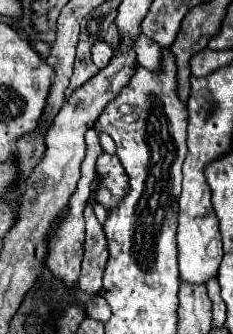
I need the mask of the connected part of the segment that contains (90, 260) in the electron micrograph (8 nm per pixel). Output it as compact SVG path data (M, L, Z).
M86 204L84 208L84 220L86 220L86 242L84 242L84 260L78 286L86 294L98 294L102 288L102 276L108 262L106 236L90 204Z

